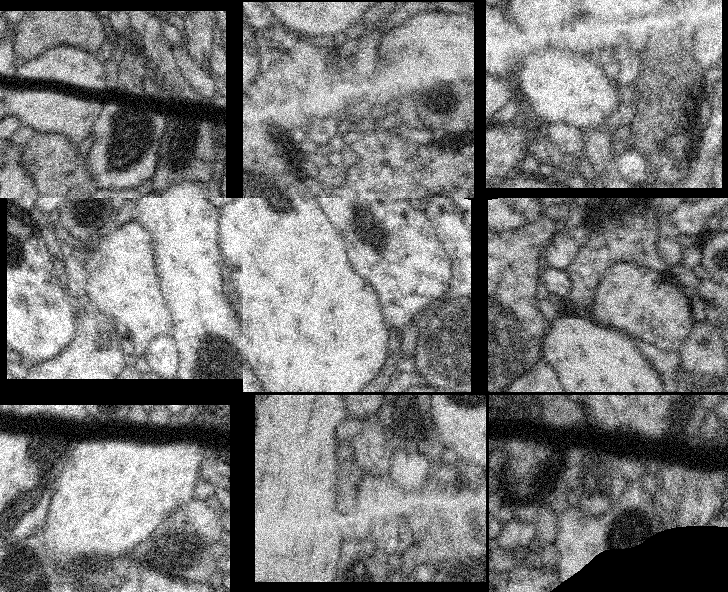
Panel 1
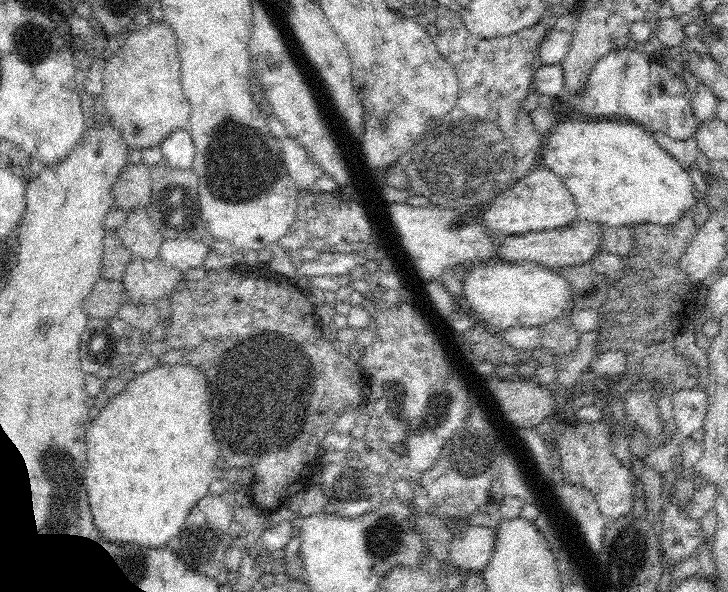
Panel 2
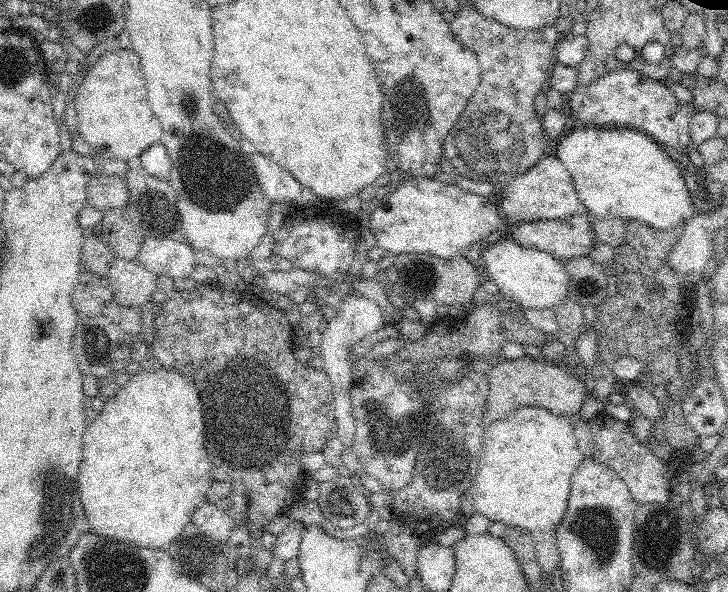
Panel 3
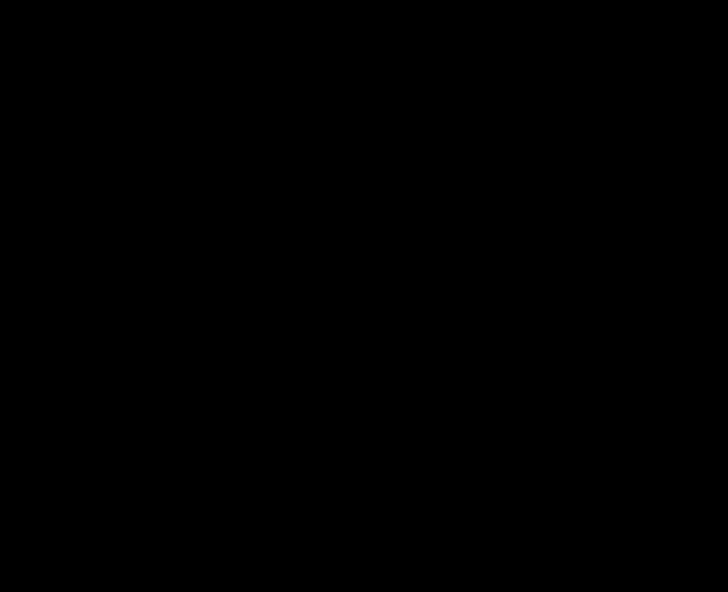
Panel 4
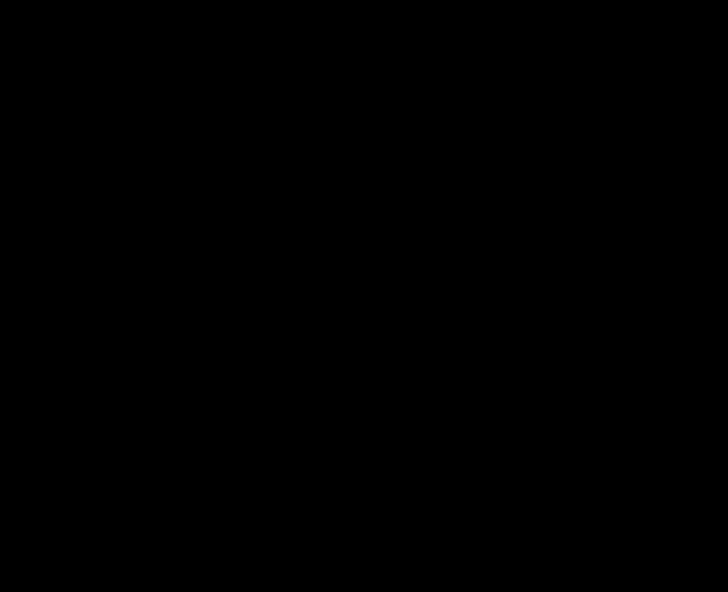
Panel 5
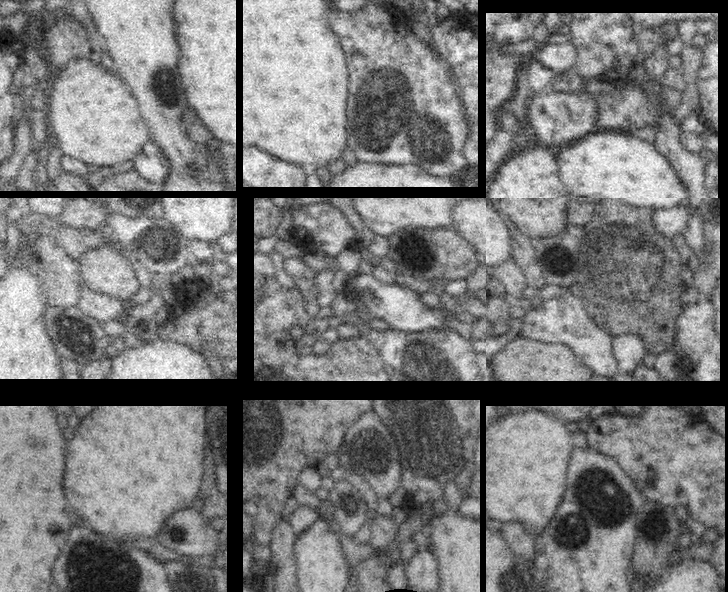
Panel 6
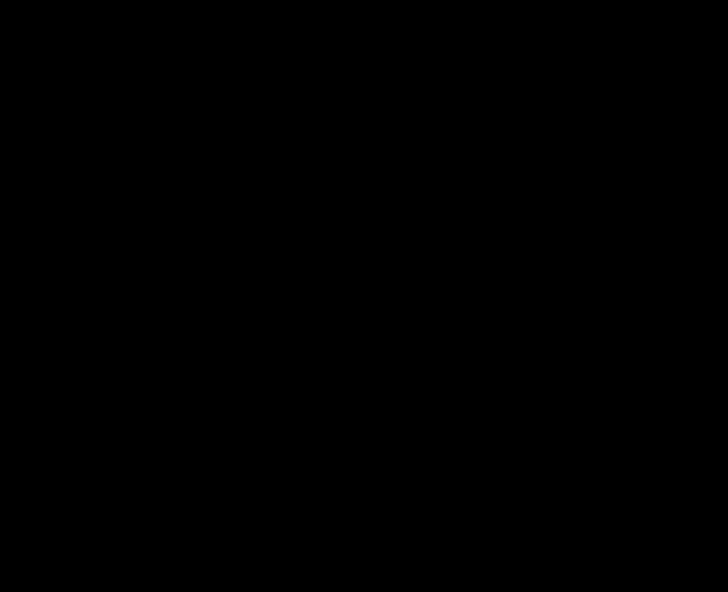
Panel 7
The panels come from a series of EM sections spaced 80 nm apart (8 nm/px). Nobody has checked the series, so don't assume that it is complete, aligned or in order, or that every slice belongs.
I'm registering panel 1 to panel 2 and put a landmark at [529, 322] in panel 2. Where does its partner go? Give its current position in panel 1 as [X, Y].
[564, 114]

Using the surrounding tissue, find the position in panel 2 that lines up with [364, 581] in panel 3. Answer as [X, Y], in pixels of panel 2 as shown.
[375, 567]

